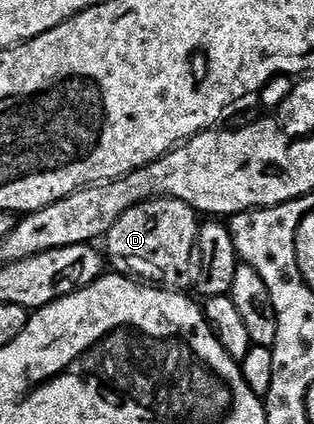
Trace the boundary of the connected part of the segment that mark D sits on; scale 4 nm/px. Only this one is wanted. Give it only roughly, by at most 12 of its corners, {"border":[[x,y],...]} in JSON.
{"border":[[127,206],[104,237],[113,270],[183,293],[202,280],[199,212]]}

